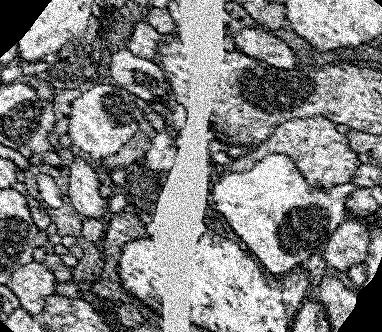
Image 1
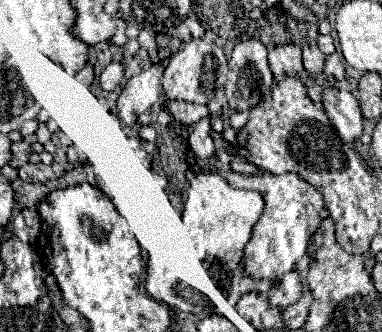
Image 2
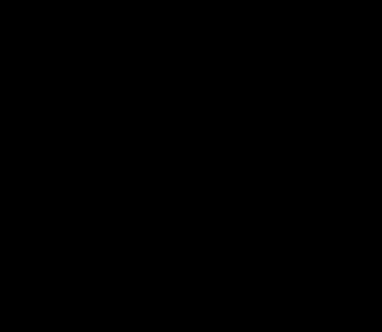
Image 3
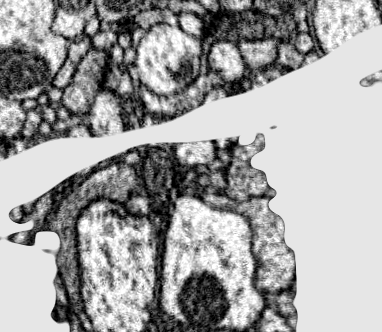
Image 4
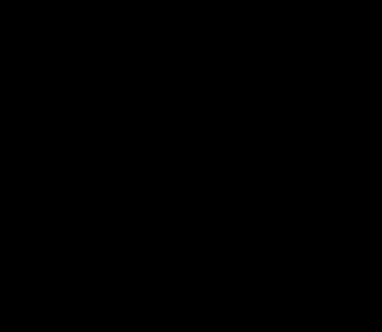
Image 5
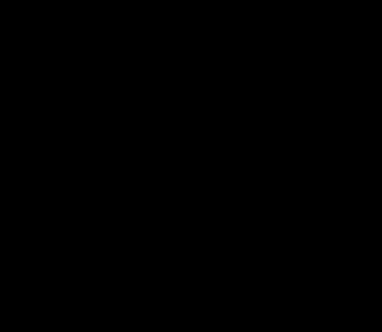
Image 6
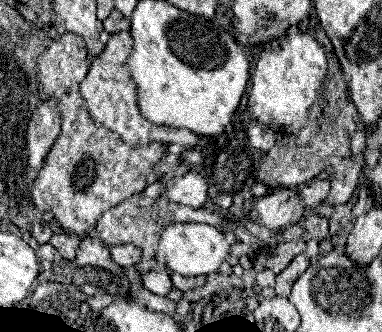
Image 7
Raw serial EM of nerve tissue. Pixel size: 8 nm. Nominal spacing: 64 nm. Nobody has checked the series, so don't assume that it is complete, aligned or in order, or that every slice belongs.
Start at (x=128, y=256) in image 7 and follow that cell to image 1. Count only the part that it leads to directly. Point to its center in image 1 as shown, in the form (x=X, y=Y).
(x=141, y=76)

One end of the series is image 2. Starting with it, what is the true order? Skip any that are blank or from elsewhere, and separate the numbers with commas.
2, 1, 4, 7

